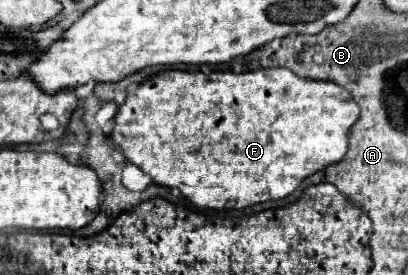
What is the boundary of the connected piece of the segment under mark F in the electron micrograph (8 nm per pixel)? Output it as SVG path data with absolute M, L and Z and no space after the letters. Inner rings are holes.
M258 68L250 72L237 73L233 71L214 71L210 76L202 72L182 72L182 70L166 70L160 76L154 76L150 82L134 86L128 90L126 102L118 106L116 114L116 126L112 132L112 138L122 146L126 160L136 164L142 172L152 176L156 184L162 184L166 188L178 188L196 208L210 208L210 210L224 210L224 208L244 208L258 202L268 200L280 200L286 198L290 192L294 192L300 182L314 172L340 162L346 156L348 144L350 144L350 130L354 122L360 118L360 108L354 102L352 94L334 82L318 82L314 78L298 78L292 70L286 68Z

